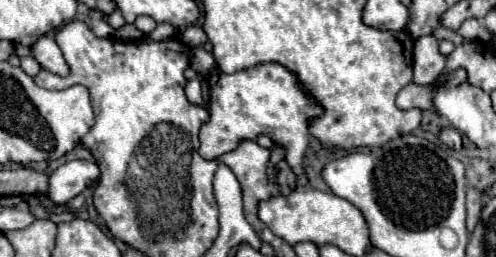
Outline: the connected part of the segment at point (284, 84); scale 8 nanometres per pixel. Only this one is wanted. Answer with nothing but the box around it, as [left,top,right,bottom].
[200,62,322,186]

